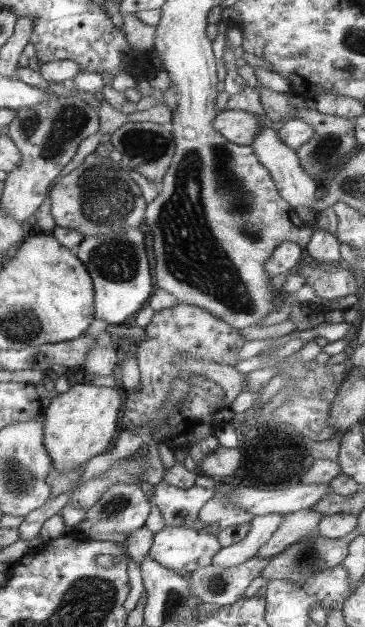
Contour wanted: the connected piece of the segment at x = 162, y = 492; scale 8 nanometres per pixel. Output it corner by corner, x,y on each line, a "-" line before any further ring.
165,479
153,485
148,497
152,506
157,507
165,517
167,525
193,528
199,526
199,511
215,494
214,490
198,486
180,488

